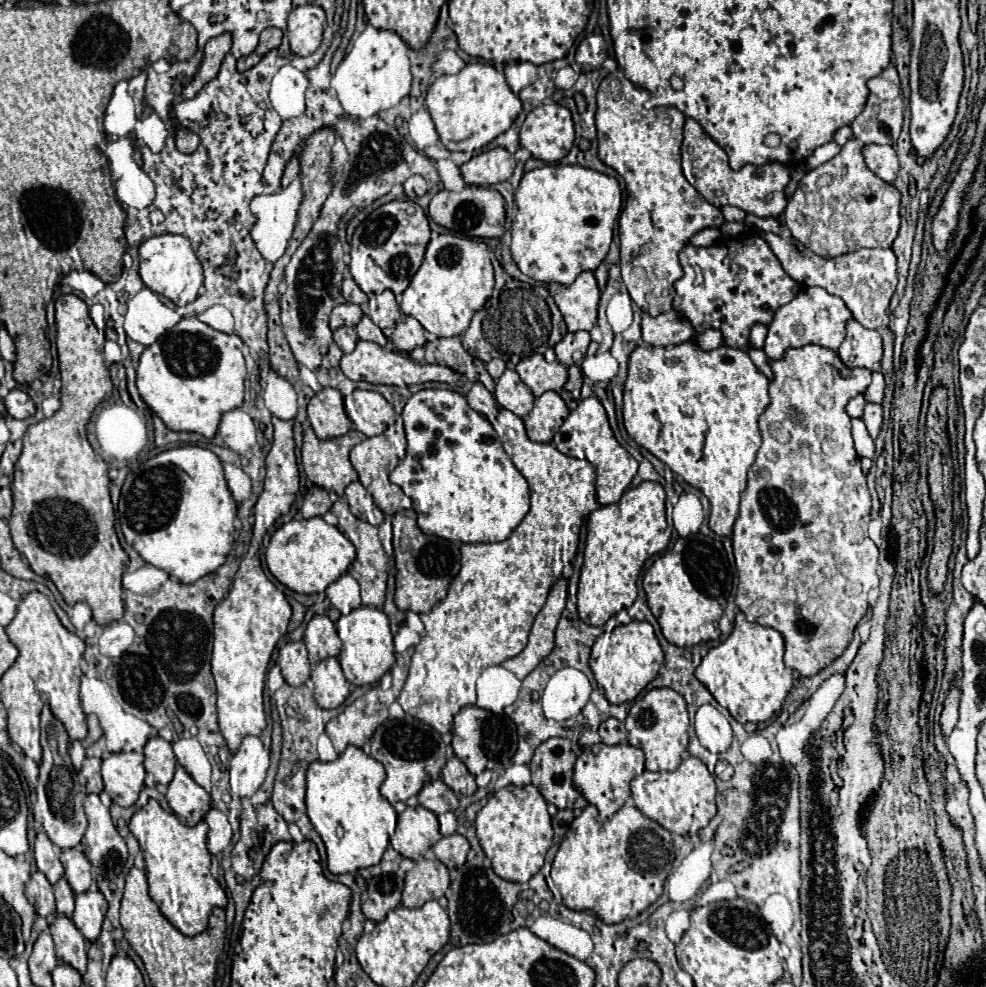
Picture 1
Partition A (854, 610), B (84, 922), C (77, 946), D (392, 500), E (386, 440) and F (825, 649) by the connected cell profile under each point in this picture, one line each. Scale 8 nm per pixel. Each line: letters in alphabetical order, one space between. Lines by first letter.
A F
B
C
D E

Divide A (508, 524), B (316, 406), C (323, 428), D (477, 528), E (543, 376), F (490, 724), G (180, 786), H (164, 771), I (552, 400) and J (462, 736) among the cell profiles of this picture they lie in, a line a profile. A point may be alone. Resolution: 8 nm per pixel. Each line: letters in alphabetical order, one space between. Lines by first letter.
A D
B C
E
F J
G
H
I

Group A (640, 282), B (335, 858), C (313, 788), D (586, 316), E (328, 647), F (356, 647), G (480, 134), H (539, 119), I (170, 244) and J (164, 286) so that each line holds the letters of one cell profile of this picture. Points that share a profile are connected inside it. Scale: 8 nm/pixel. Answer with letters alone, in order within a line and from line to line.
A
B C
D
E
F
G
H
I J

